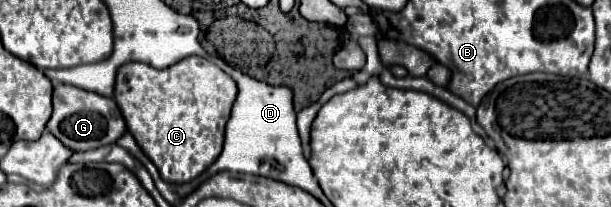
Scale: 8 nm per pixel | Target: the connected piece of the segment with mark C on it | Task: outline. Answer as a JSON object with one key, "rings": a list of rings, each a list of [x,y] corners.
{"rings":[[[186,57],[168,69],[154,69],[146,63],[124,63],[116,75],[114,101],[124,113],[124,121],[140,149],[158,167],[160,175],[168,183],[186,183],[208,169],[222,151],[224,127],[230,117],[234,97],[238,93],[230,75],[218,69],[214,63],[202,57]]]}

